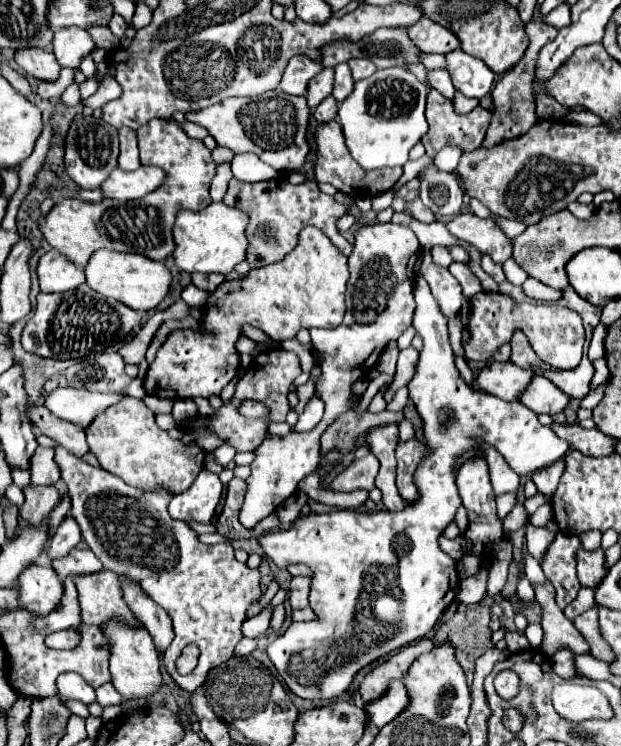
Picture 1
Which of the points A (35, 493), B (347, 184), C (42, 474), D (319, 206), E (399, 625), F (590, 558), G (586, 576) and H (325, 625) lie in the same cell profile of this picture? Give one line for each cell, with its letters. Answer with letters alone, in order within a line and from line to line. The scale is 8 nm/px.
A
B
C
D
E H
F G

